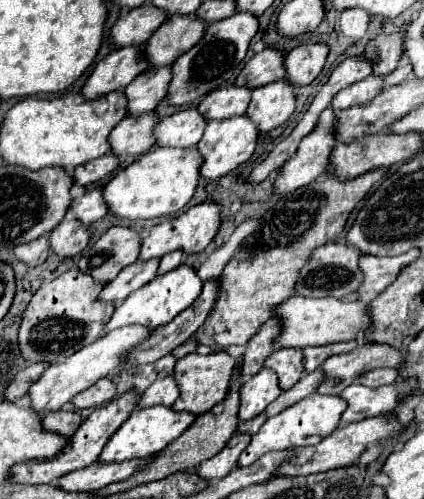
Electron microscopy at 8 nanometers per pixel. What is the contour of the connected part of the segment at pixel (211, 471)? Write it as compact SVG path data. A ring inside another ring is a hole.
M234 434L228 444L212 458L204 460L200 466L198 466L198 474L200 478L212 482L212 480L220 480L224 478L224 474L228 474L232 468L236 468L236 462L238 462L238 456L242 454L242 450L248 446L250 442L250 436L248 434Z

